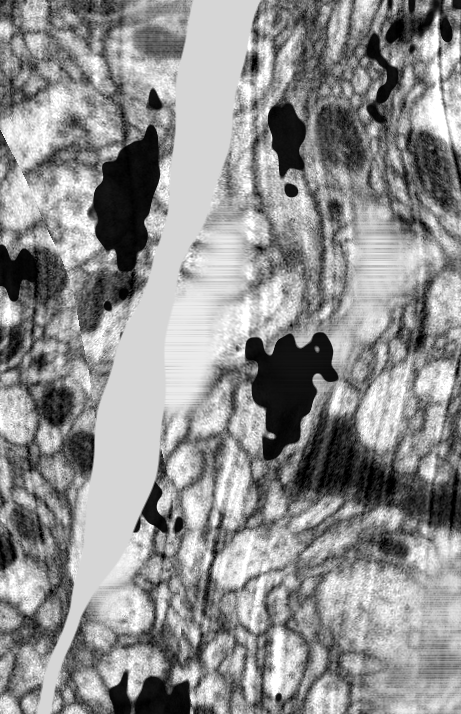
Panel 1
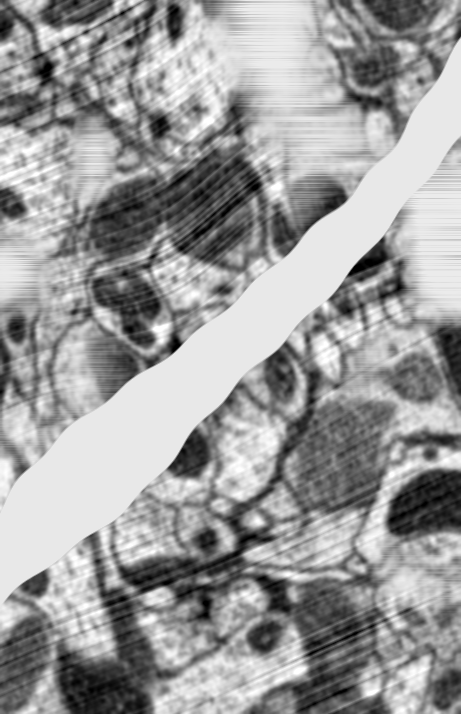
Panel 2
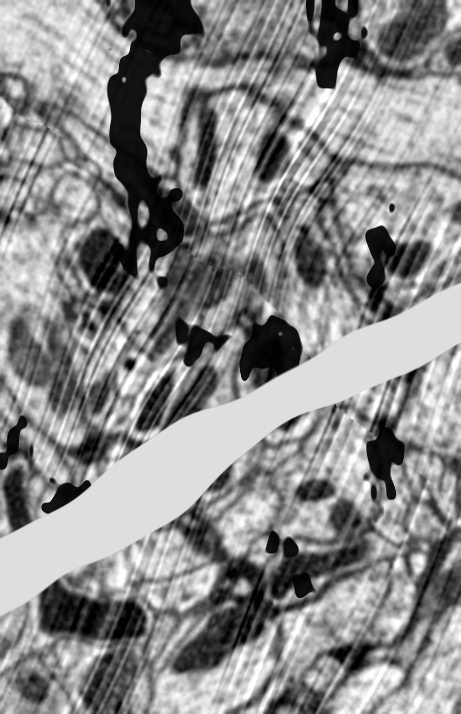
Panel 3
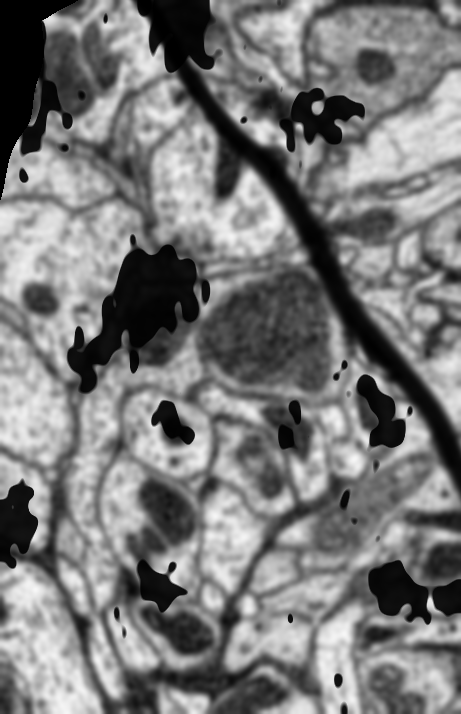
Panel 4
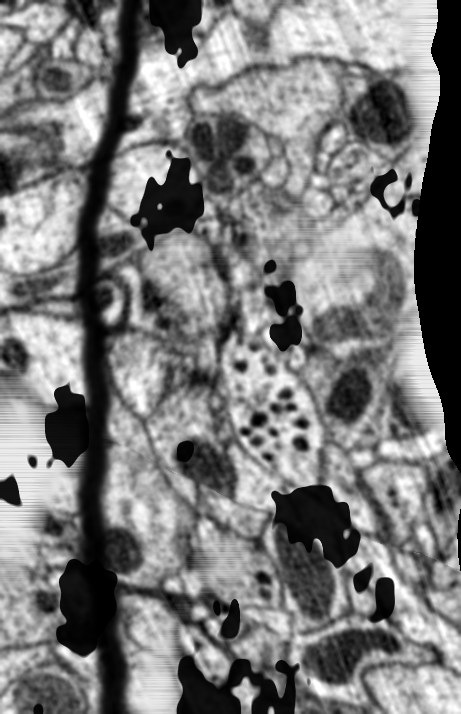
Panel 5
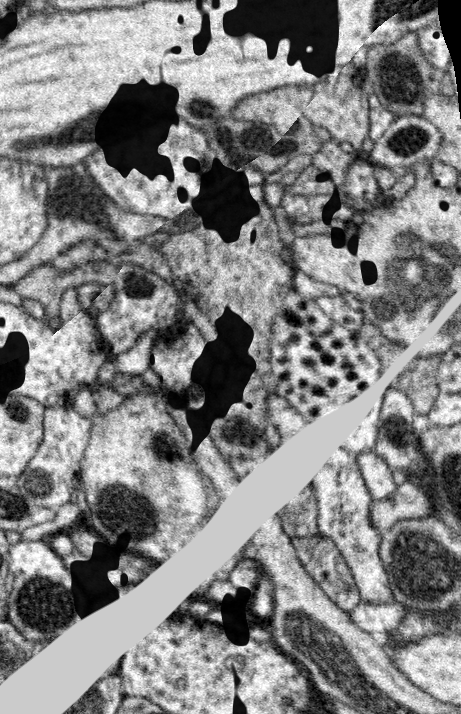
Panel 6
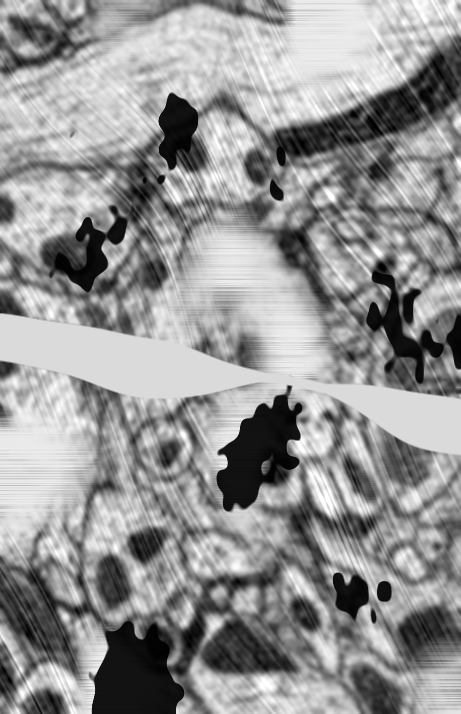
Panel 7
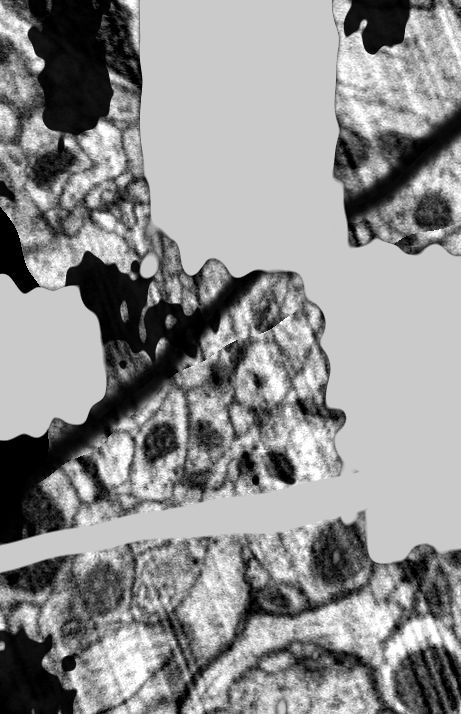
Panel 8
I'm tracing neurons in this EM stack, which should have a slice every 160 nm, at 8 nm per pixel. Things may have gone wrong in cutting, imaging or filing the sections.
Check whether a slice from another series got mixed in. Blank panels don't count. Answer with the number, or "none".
1

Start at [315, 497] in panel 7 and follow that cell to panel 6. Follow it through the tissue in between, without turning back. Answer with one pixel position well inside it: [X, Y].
[380, 481]

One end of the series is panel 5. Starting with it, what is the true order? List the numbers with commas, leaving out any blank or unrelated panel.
5, 6, 8, 7, 3, 4, 2

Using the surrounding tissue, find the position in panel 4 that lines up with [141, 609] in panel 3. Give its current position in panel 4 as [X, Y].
[374, 627]

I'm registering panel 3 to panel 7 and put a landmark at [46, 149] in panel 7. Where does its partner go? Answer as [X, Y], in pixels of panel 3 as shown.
[397, 158]

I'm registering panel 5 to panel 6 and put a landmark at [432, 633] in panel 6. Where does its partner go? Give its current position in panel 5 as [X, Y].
[357, 639]

